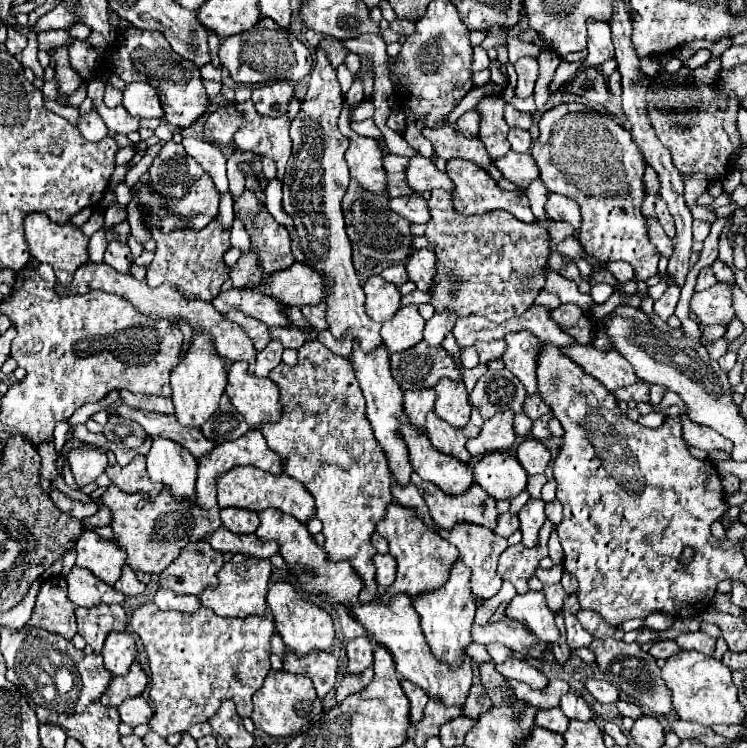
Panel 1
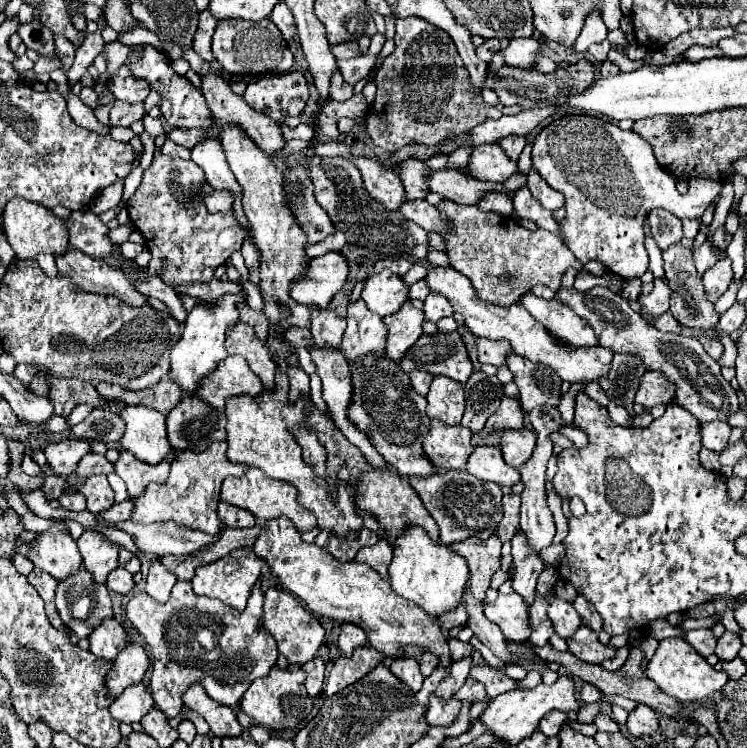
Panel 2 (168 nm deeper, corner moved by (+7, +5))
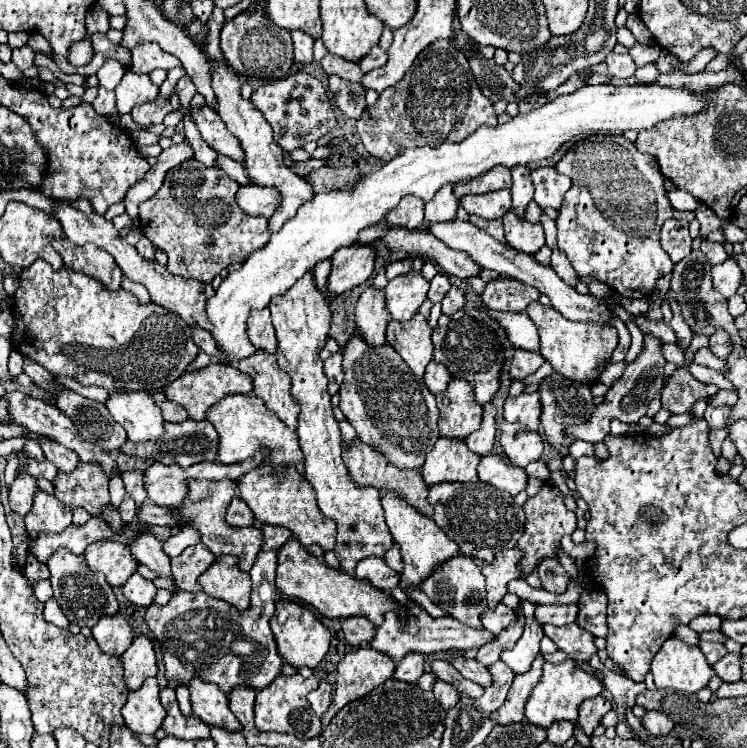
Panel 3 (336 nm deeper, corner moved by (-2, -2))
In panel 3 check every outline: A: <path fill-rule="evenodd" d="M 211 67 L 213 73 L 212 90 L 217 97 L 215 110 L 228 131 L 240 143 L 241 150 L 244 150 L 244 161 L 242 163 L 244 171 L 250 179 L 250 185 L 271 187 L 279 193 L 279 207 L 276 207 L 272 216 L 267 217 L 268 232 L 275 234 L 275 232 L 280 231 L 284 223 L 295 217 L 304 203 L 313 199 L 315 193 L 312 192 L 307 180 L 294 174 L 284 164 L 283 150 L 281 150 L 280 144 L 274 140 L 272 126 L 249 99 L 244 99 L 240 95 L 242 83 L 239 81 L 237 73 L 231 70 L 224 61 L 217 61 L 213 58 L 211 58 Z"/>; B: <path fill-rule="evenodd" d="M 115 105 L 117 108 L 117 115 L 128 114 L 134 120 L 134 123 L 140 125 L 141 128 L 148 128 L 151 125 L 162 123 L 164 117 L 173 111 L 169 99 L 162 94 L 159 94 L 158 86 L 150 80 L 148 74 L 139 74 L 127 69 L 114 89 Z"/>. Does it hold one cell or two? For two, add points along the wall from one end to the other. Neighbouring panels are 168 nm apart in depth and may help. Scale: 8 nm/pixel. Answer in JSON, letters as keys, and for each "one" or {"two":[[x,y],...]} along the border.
{"A":"one","B":{"two":[[159,95],[149,102],[135,106],[129,113]]}}

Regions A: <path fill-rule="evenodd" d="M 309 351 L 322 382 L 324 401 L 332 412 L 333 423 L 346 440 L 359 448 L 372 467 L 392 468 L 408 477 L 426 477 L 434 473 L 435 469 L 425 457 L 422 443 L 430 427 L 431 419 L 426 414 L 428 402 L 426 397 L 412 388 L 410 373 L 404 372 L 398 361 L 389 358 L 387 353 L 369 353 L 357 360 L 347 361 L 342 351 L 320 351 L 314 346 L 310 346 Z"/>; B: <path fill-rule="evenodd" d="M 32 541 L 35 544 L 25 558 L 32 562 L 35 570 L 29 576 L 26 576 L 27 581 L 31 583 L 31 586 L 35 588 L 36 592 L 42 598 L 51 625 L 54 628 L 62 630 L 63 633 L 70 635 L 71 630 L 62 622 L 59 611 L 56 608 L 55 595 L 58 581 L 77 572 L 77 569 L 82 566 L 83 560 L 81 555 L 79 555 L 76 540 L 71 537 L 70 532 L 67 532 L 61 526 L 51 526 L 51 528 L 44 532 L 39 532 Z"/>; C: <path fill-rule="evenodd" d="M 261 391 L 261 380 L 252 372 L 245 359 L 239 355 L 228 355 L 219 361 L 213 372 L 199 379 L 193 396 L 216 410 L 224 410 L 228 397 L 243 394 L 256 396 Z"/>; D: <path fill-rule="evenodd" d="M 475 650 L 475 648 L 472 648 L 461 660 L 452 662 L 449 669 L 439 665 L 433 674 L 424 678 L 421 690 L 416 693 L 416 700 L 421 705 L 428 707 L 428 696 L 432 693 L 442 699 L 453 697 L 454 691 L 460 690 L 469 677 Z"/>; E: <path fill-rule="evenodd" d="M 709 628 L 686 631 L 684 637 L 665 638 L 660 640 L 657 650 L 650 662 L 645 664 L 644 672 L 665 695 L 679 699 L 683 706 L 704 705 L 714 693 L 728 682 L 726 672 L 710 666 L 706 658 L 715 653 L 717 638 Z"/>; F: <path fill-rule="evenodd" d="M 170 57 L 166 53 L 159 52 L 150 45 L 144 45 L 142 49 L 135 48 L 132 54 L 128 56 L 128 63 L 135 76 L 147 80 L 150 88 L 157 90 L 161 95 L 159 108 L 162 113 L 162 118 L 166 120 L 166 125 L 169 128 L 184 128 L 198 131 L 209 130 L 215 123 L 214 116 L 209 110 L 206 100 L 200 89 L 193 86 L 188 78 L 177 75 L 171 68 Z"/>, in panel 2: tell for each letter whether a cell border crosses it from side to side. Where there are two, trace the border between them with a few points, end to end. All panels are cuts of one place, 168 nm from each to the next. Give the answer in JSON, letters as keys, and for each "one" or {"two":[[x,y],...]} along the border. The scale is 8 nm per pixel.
{"A":{"two":[[348,361],[351,396],[346,407],[346,417],[391,467]]},"B":{"two":[[35,568],[47,571],[58,580]]},"C":"one","D":"one","E":{"two":[[684,636],[684,639],[705,658]]},"F":"one"}

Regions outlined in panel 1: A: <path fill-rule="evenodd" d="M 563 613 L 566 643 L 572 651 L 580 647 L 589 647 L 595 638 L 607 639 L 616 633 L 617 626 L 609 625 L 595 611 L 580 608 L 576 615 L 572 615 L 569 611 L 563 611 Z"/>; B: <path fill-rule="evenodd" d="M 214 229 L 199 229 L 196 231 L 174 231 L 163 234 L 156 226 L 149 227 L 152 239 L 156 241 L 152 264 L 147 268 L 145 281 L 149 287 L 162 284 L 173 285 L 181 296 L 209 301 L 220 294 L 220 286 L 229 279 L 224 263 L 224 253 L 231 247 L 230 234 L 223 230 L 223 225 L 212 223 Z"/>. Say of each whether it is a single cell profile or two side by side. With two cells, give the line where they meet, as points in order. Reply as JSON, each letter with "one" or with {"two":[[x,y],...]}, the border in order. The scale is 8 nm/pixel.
{"A":{"two":[[576,615],[577,620],[594,638]]},"B":"one"}

